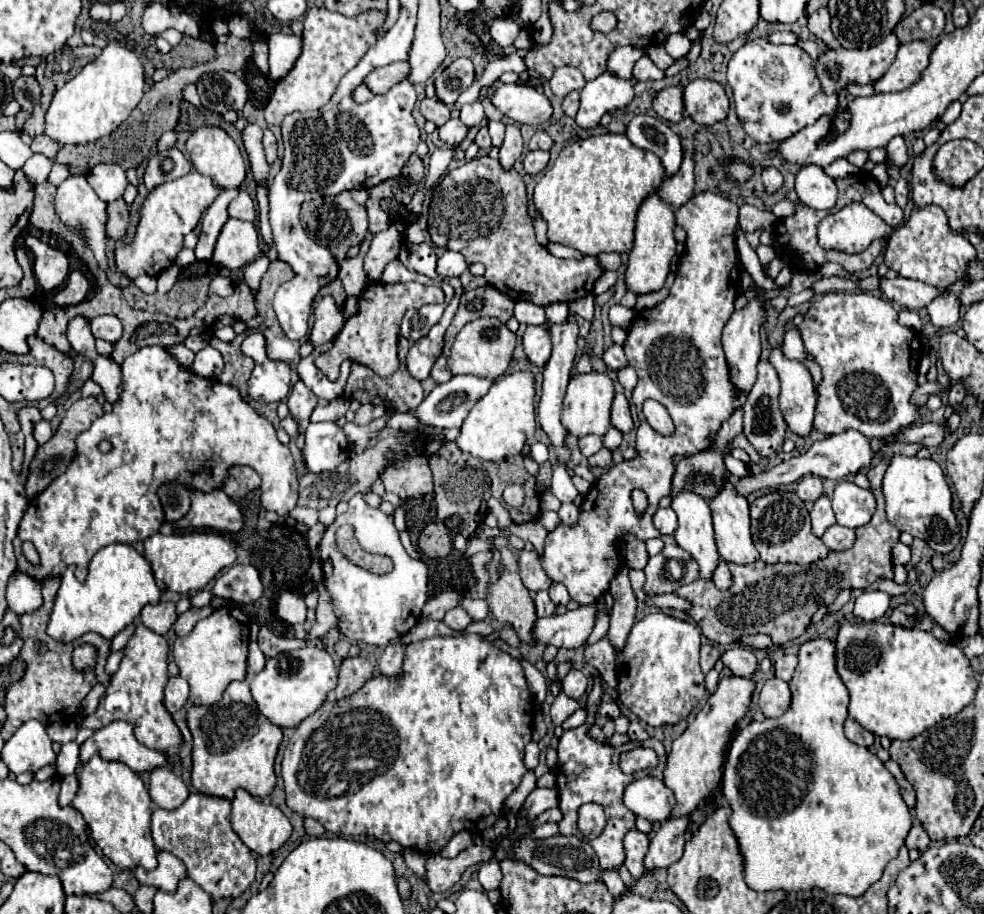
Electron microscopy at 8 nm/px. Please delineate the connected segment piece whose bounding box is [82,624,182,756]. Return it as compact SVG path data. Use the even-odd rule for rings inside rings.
M138 624L134 634L130 636L126 648L122 650L124 658L120 662L120 668L114 674L114 678L110 680L110 692L128 692L130 710L126 714L124 712L112 714L104 706L98 706L98 710L94 714L82 718L82 726L98 730L98 728L102 728L102 726L106 726L114 720L126 720L126 722L132 722L136 726L134 734L136 734L138 742L142 742L148 748L162 750L164 754L170 754L170 756L176 754L180 750L182 736L180 736L178 726L172 722L172 716L166 712L166 708L162 704L164 686L166 686L166 680L168 680L168 674L166 674L168 650L170 650L170 646L168 646L164 636L160 636L156 632L150 632L144 624Z

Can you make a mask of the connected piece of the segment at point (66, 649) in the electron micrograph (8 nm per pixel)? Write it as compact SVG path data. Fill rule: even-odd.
M60 578L42 580L44 604L38 610L20 616L22 638L24 638L20 658L26 662L26 674L6 694L6 706L4 708L6 708L8 718L6 718L6 724L2 726L4 740L8 740L24 722L28 722L32 718L40 720L44 726L50 726L54 722L70 722L70 720L74 720L78 716L80 702L86 698L86 694L92 690L92 687L95 684L110 680L110 676L105 671L107 659L111 654L110 640L90 632L70 644L60 644L60 642L52 640L46 634L48 616L50 616L52 602L54 602L58 586L60 586ZM84 643L91 644L98 652L94 668L89 672L76 670L74 664L72 664L72 650Z

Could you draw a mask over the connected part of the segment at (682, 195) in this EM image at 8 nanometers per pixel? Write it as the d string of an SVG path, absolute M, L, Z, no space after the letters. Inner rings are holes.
M688 148L688 150L684 150L684 160L682 160L682 166L680 166L678 174L664 180L664 184L658 190L658 194L666 202L670 202L674 210L680 208L682 204L686 204L692 198L692 192L694 192L694 166L696 166L694 150Z

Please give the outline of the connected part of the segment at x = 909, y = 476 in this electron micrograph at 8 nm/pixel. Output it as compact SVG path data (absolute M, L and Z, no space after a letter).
M894 456L884 474L882 484L886 496L886 516L898 530L924 540L936 554L950 554L962 540L960 522L952 510L952 492L934 460L920 460L908 456Z

